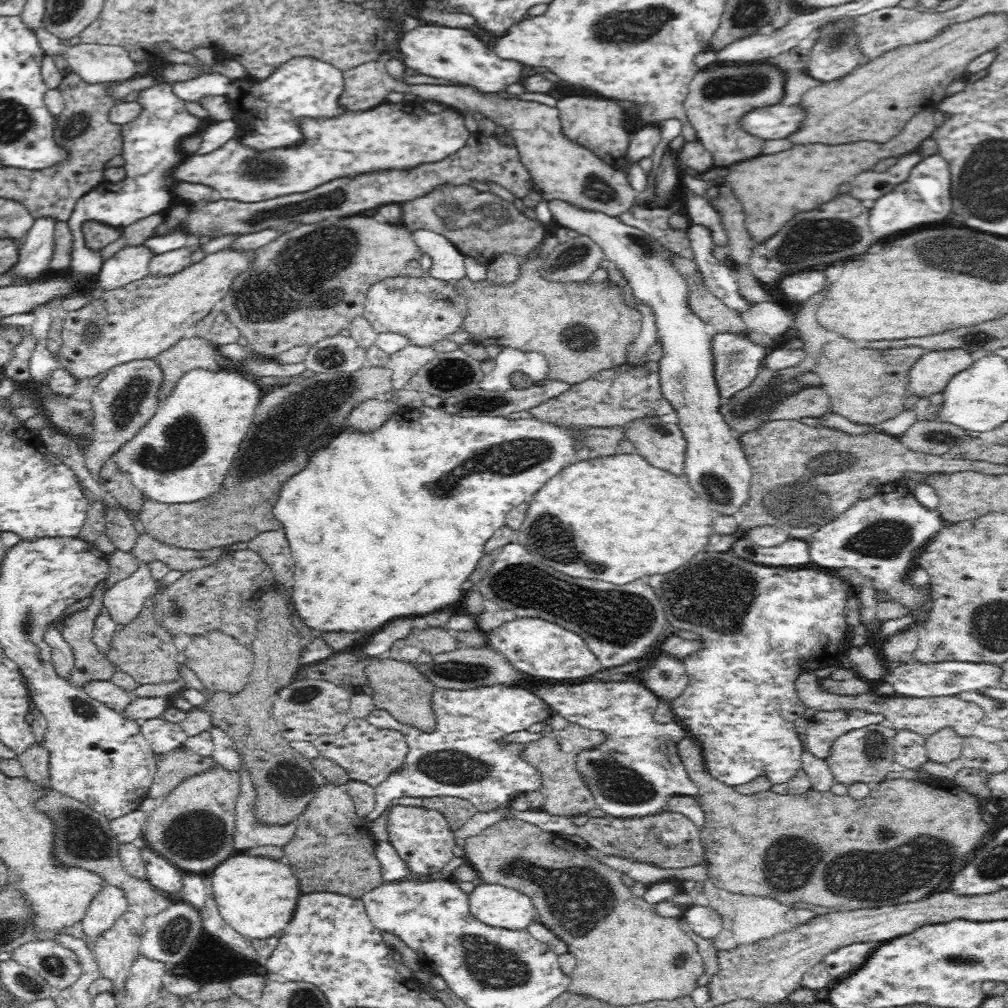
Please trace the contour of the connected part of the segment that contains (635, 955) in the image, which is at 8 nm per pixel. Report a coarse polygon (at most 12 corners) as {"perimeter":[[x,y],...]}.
{"perimeter":[[508,817],[465,838],[576,958],[569,990],[618,1006],[688,997],[681,919],[566,834]]}

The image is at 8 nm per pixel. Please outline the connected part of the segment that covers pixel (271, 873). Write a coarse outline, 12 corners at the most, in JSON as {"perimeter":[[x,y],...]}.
{"perimeter":[[226,858],[209,873],[221,917],[247,938],[283,932],[300,896],[284,860]]}

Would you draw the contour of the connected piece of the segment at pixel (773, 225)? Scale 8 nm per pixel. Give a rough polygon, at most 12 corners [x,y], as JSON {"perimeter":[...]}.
{"perimeter":[[931,107],[886,142],[793,146],[728,164],[718,183],[766,242],[880,161],[916,152]]}

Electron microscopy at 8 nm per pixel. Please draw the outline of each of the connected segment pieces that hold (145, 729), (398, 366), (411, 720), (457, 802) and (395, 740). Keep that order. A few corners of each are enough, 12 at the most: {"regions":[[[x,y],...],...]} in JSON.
{"regions":[[[150,718],[139,721],[153,754],[186,743],[178,722]],[[430,345],[390,354],[392,390],[403,389],[420,367],[436,358]],[[411,663],[365,668],[375,707],[430,730],[435,687]],[[458,796],[398,798],[398,804],[442,812],[457,831],[478,809]],[[359,717],[317,736],[320,757],[373,787],[404,765],[404,735]]]}

